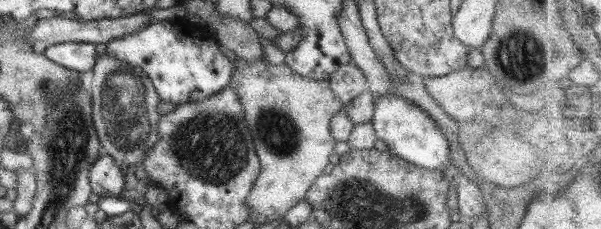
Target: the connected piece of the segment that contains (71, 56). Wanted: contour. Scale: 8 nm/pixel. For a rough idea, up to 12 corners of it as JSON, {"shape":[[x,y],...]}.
{"shape":[[62,42],[42,54],[77,73],[92,69],[94,44]]}

